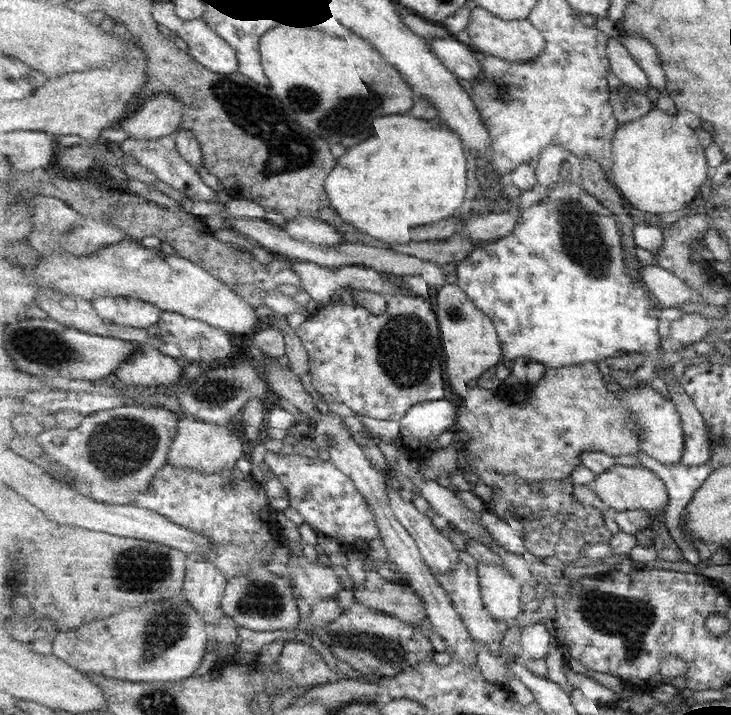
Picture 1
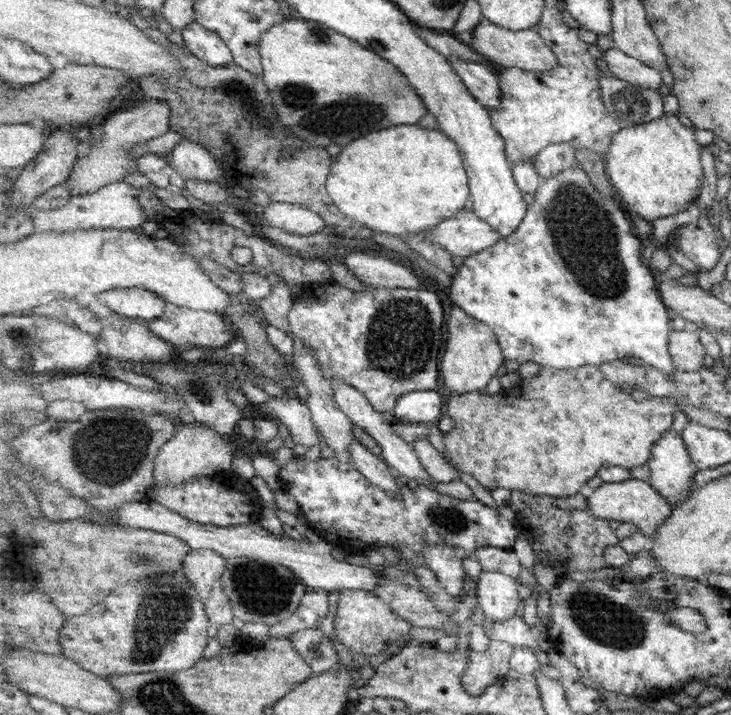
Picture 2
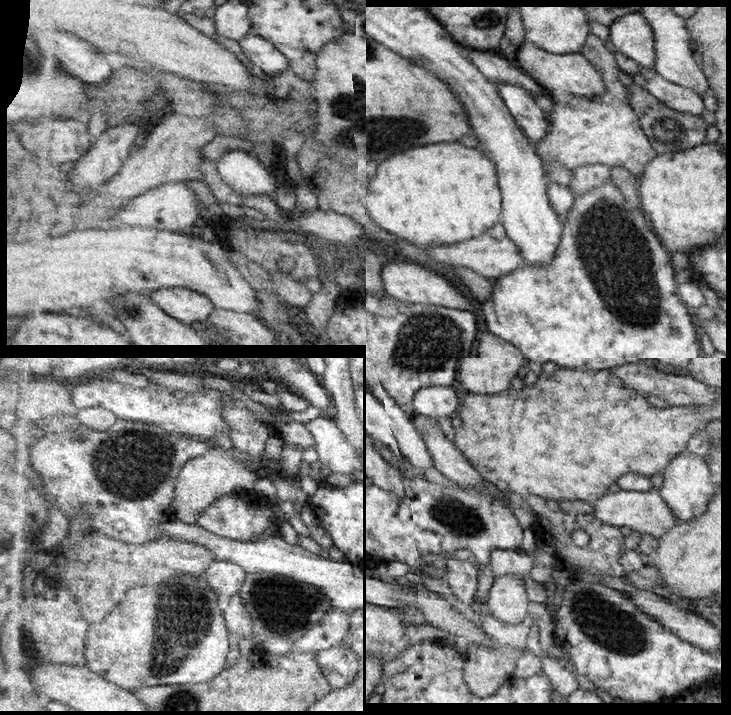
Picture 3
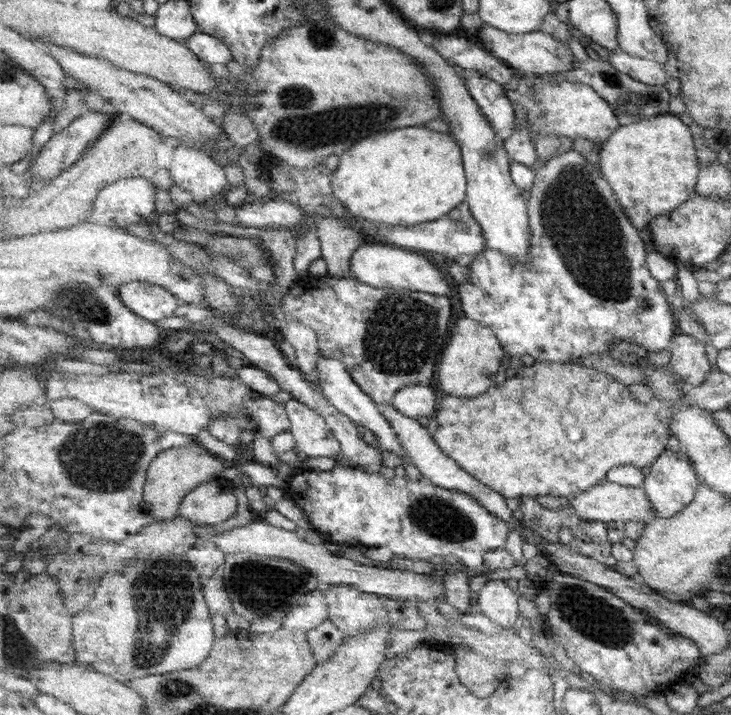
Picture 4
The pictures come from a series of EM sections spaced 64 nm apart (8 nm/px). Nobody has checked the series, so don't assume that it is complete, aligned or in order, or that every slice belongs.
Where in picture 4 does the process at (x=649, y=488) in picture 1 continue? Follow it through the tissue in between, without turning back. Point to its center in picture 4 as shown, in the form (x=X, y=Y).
(x=612, y=503)

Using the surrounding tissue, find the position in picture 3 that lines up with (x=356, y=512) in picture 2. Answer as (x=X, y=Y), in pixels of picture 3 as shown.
(x=371, y=525)

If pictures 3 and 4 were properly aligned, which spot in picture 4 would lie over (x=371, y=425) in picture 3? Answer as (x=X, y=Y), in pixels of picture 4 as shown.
(x=351, y=412)

